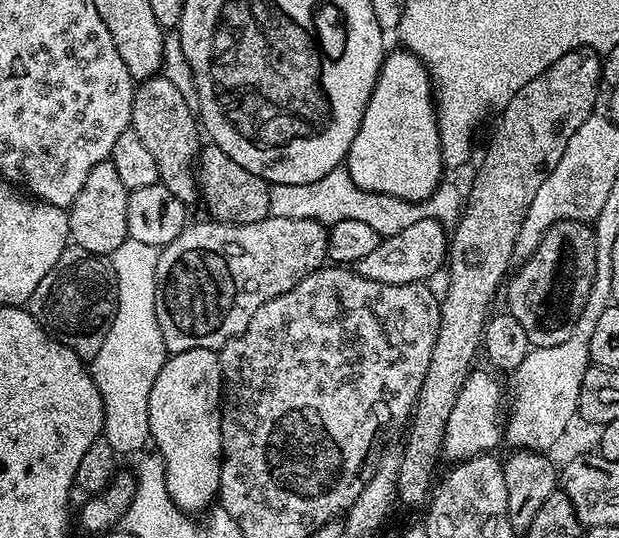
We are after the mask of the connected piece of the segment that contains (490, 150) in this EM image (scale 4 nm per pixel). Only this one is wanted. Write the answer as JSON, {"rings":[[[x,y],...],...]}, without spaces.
{"rings":[[[573,49],[567,55],[555,59],[551,67],[547,67],[531,83],[519,87],[515,95],[500,110],[497,126],[489,137],[489,146],[485,149],[485,158],[473,177],[473,186],[469,189],[469,198],[465,201],[465,209],[460,210],[459,220],[452,226],[451,236],[447,241],[447,273],[449,282],[445,285],[445,297],[440,298],[441,318],[439,319],[439,335],[435,339],[435,347],[431,347],[431,359],[427,363],[427,375],[423,379],[423,387],[419,387],[417,401],[413,405],[413,415],[408,418],[409,434],[405,437],[405,449],[400,452],[401,466],[397,480],[397,501],[405,505],[417,505],[424,502],[430,494],[433,471],[437,467],[437,455],[442,454],[441,443],[447,431],[447,418],[455,408],[455,399],[459,399],[459,391],[463,391],[463,383],[474,372],[473,360],[479,357],[481,336],[485,330],[489,304],[497,287],[502,286],[506,278],[509,264],[514,264],[515,239],[519,239],[519,227],[527,215],[527,207],[531,207],[531,199],[535,199],[543,179],[555,171],[563,150],[579,126],[594,116],[597,105],[597,88],[602,88],[601,57],[592,49]]]}

